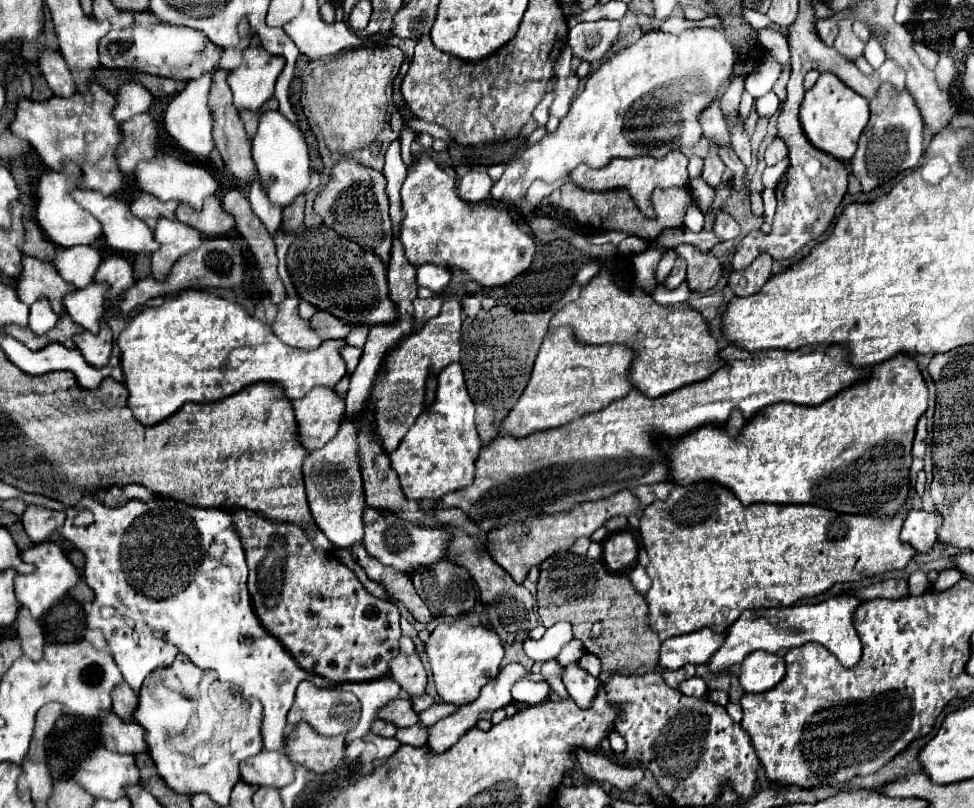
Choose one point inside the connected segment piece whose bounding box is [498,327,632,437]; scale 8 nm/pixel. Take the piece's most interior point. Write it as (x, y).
(569, 379)

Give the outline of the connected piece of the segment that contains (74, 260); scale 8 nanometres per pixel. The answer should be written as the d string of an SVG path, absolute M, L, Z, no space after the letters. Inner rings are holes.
M58 247L54 267L60 275L78 289L94 281L94 275L102 263L102 255L94 247Z

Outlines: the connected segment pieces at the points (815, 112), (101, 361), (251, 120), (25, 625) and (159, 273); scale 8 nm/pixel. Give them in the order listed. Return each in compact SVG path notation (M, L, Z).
M822 73L814 87L806 91L804 101L800 105L800 123L810 143L840 161L852 159L858 137L868 123L868 115L868 99L846 87L846 83L842 83L834 73Z
M102 323L102 329L98 335L90 331L82 331L74 337L74 343L90 365L104 367L112 353L112 331L106 323Z
M240 111L240 119L246 127L246 135L252 139L256 135L256 129L258 129L258 123L260 123L260 117L262 117L262 111Z
M22 607L18 611L18 619L16 619L16 631L22 643L22 651L28 659L42 659L44 653L44 629L42 625L32 619L32 615Z
M168 219L158 221L154 229L154 237L160 243L160 249L152 253L152 259L154 259L152 275L158 281L166 279L166 275L182 255L196 251L204 241L202 233L196 231L194 227L188 227L180 221L168 221Z

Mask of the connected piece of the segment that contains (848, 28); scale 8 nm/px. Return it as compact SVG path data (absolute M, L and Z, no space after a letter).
M852 21L840 23L840 33L834 41L834 49L838 49L850 61L856 61L864 55L864 43L852 33Z

